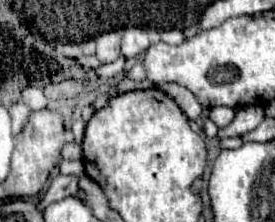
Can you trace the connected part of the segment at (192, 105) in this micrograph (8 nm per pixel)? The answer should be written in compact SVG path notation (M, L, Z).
M161 84L157 88L161 92L165 92L167 96L175 98L179 102L179 106L185 110L185 114L187 114L189 120L199 120L199 116L203 114L203 106L193 98L193 94L187 88L183 88L179 84Z

